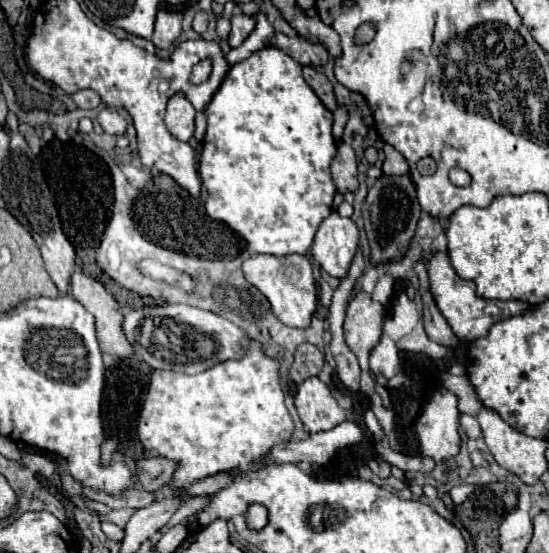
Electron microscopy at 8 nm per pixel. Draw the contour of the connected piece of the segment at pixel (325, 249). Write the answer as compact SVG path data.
M333 211L317 229L311 245L313 259L335 279L347 277L347 269L359 247L359 231L351 219Z

